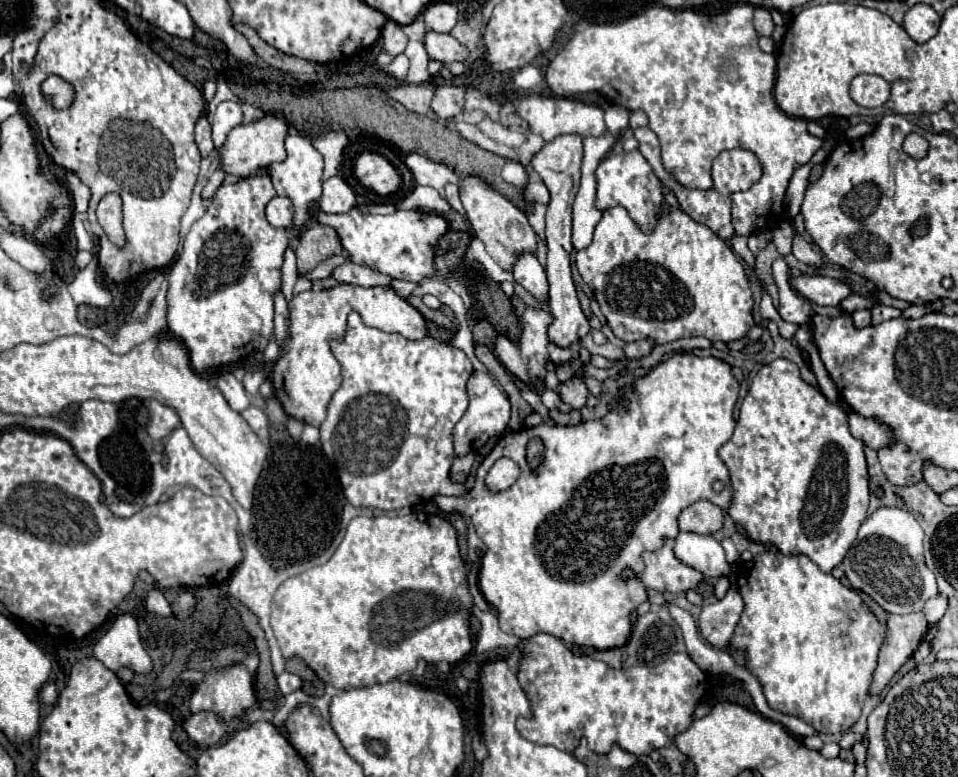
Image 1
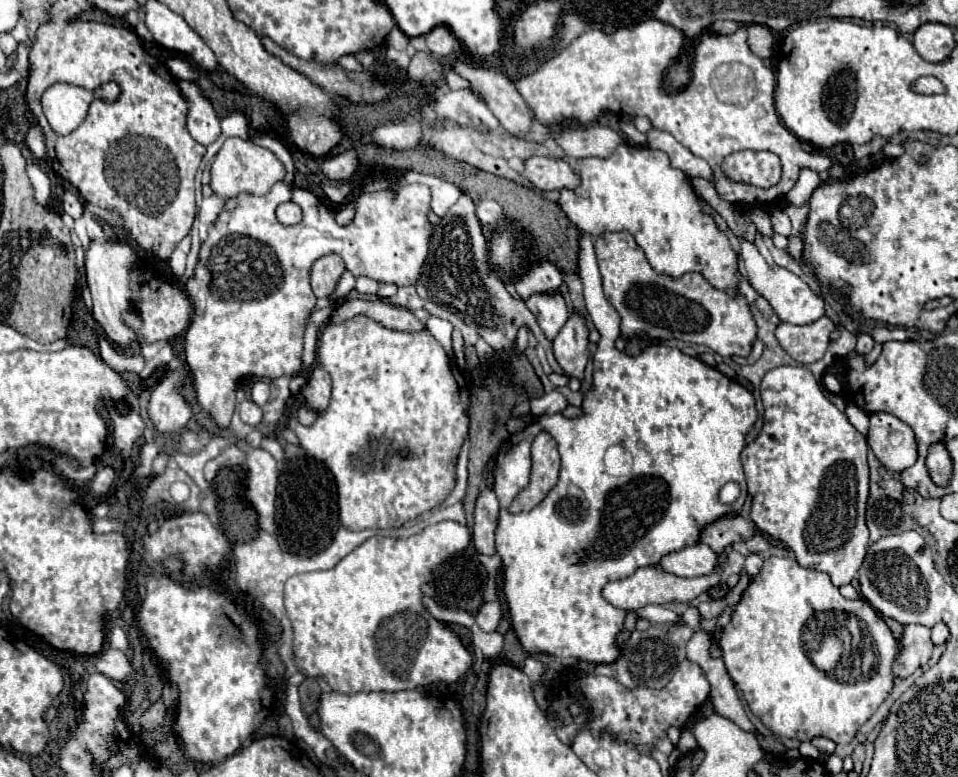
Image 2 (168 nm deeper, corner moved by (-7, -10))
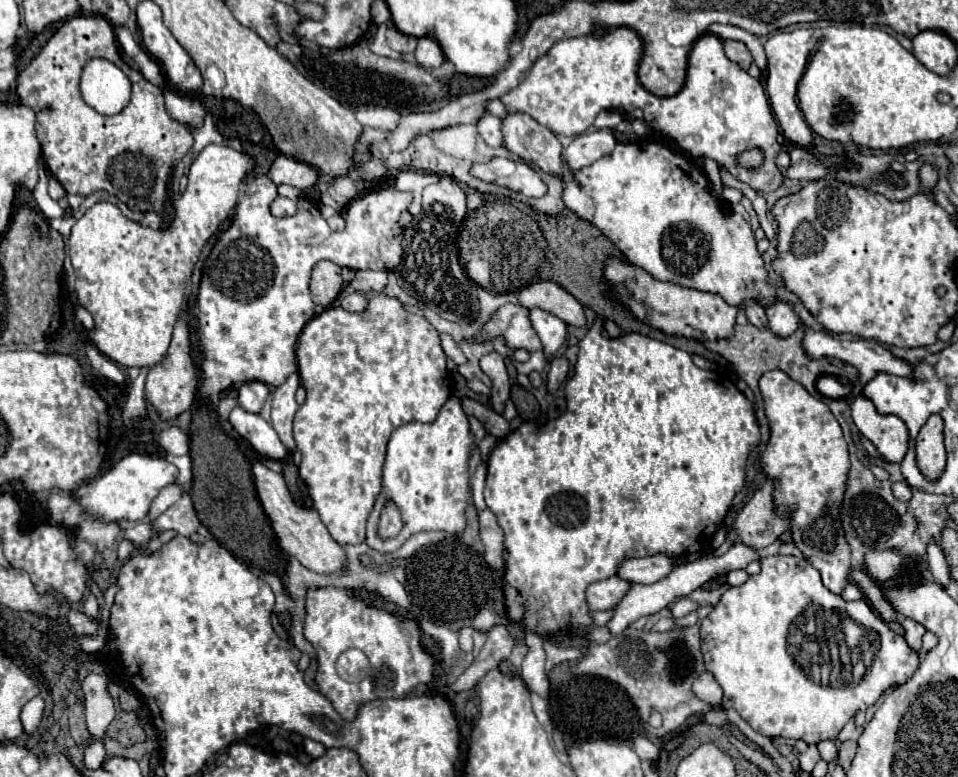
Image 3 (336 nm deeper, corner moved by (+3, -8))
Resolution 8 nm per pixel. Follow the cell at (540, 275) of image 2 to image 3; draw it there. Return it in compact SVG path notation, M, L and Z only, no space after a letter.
M537 282L527 288L523 288L519 294L519 304L525 308L541 308L557 318L561 318L567 326L575 328L585 328L585 312L583 306L569 294L565 292L559 284L553 282Z

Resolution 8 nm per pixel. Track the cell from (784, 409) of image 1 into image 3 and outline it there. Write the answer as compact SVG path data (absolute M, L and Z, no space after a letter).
M781 370L763 374L759 386L771 426L771 440L761 454L761 468L775 480L775 506L781 514L791 516L793 542L811 566L821 572L825 588L833 594L841 594L851 568L851 552L839 522L849 472L849 452L841 426L827 404L813 398Z

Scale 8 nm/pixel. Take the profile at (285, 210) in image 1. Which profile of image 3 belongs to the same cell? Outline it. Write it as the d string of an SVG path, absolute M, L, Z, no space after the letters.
M277 196L275 202L271 204L271 212L273 212L273 216L293 216L297 212L297 204L289 198Z

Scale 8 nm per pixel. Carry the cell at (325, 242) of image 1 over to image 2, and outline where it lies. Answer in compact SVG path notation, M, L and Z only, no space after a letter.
M325 254L319 260L315 260L313 268L311 268L311 288L315 292L317 298L327 298L339 276L345 272L345 264L343 258L339 254Z

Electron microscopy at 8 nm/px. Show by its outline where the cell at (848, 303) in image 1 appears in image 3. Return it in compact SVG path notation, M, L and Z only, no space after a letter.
M759 304L745 306L745 308L743 308L743 312L745 312L747 320L749 320L753 326L757 326L757 328L765 328L765 326L767 326L767 316L765 316L763 306L759 306Z

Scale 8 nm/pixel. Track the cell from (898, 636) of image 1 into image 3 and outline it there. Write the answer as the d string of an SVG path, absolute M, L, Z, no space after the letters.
M903 618L901 620L901 626L905 628L905 640L907 644L913 648L913 650L921 650L921 638L923 634L927 632L919 622L915 620L909 620L909 618Z

